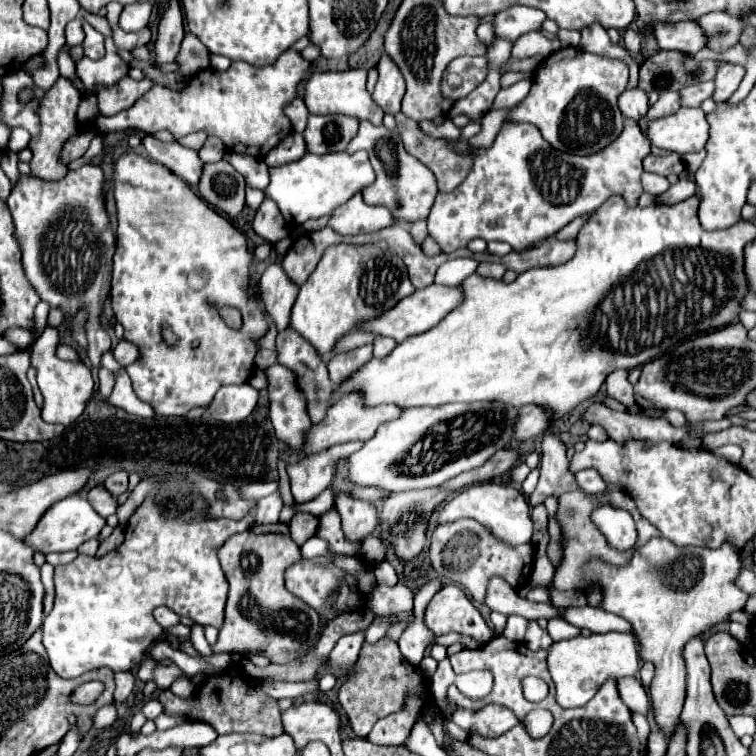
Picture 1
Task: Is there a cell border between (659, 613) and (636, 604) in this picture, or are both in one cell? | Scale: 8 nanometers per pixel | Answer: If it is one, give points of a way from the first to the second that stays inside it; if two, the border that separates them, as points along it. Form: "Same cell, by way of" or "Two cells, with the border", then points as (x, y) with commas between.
Same cell, by way of (648, 606)

